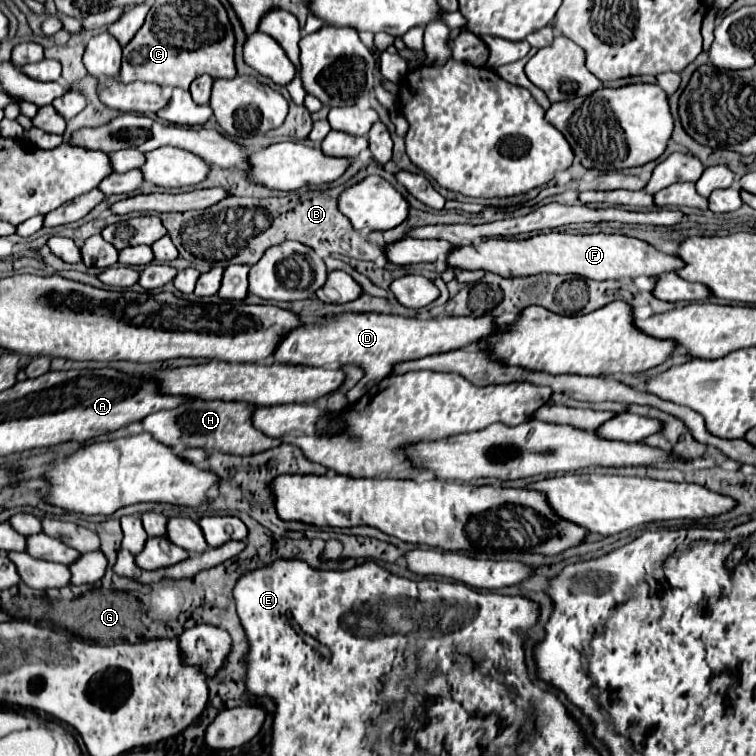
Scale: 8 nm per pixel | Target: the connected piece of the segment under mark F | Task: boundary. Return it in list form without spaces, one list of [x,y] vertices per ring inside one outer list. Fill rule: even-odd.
[[[545,232],[525,240],[489,238],[479,246],[457,246],[449,254],[451,268],[487,270],[499,276],[533,276],[533,274],[577,274],[589,280],[621,280],[637,276],[659,278],[665,272],[677,272],[685,266],[675,254],[665,254],[653,248],[649,242],[621,236],[621,234],[567,234],[567,232]]]

